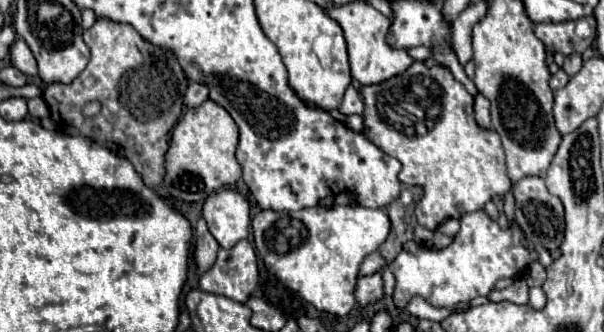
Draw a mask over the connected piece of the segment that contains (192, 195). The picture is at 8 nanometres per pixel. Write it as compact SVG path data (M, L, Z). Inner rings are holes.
M206 99L202 105L186 109L172 131L172 143L166 153L166 177L162 183L162 197L176 197L184 201L204 201L212 191L236 183L242 177L242 167L236 159L238 125L230 113Z

